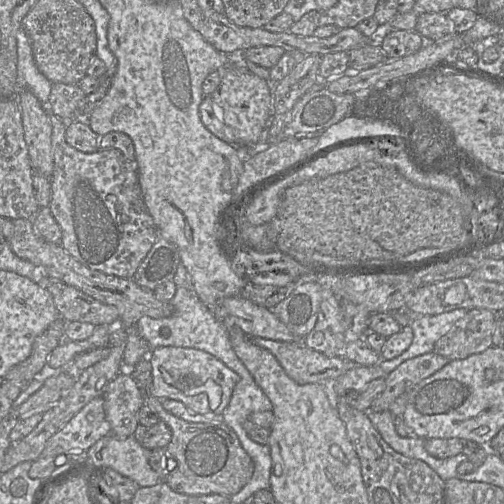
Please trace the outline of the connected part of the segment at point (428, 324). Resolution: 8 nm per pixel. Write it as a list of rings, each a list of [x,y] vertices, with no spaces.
[[[460,308],[437,315],[423,315],[413,318],[410,326],[413,330],[413,340],[407,350],[391,359],[381,359],[377,366],[383,369],[383,377],[389,375],[404,361],[432,352],[438,339],[448,333],[459,319],[463,318],[468,310]]]

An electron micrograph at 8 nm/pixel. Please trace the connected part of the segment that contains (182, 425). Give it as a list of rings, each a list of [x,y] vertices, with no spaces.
[[[143,357],[134,367],[122,365],[122,371],[131,374],[141,393],[143,402],[172,432],[166,453],[176,461],[176,468],[163,481],[175,492],[193,496],[220,494],[231,497],[237,494],[251,479],[254,462],[242,447],[236,433],[224,421],[194,423],[185,421],[167,410],[160,399],[151,395],[152,365],[148,357]]]

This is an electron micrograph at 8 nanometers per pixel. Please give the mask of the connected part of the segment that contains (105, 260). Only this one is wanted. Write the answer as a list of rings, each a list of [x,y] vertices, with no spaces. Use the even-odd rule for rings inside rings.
[[[52,112],[48,113],[52,126],[51,145],[54,169],[50,178],[49,208],[62,231],[61,246],[73,258],[90,269],[122,278],[133,279],[141,261],[158,238],[158,230],[142,199],[138,173],[134,162],[115,148],[84,153],[70,146],[65,138],[66,125]]]

